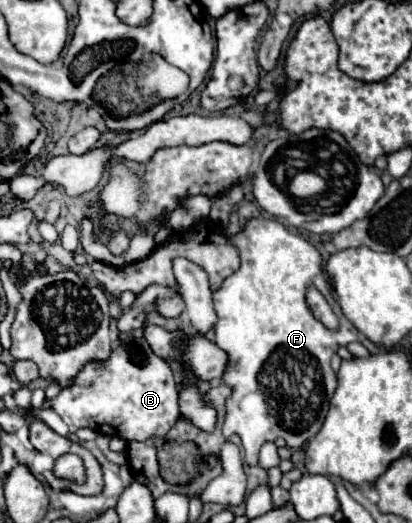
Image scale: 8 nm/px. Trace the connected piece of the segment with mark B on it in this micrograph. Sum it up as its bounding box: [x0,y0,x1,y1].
[44,339,180,441]

